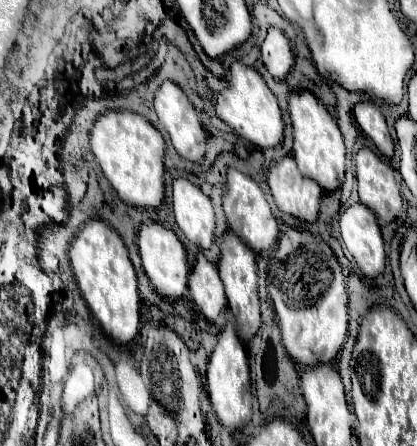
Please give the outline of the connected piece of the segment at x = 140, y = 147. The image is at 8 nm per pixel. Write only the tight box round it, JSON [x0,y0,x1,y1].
[91,111,165,207]

